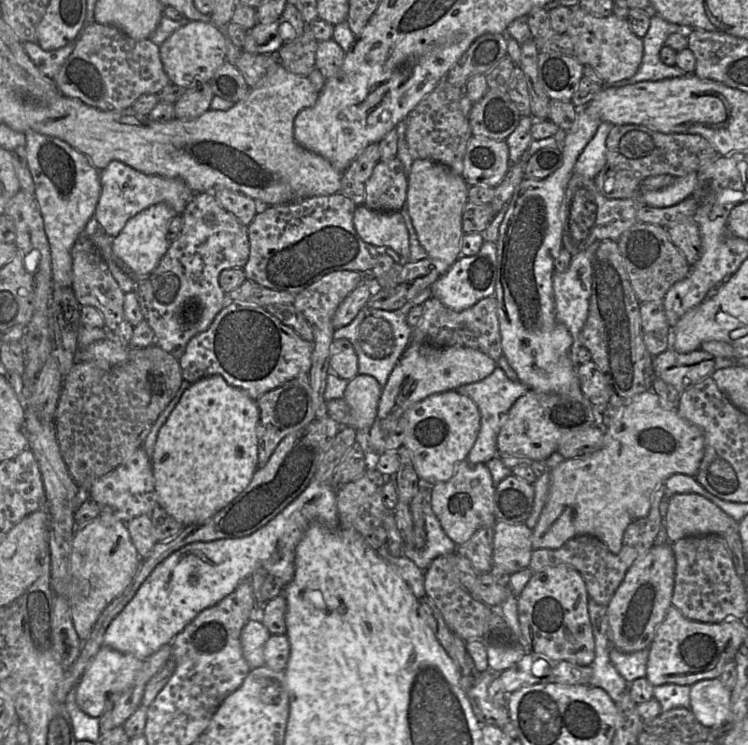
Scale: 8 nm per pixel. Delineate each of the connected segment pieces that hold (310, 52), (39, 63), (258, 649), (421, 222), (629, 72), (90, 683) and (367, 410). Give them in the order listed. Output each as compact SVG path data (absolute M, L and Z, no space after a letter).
M309 26L302 35L289 43L283 43L276 52L276 60L289 72L308 76L315 67L315 54L319 41Z
M75 41L57 50L45 51L37 43L23 42L22 47L31 61L45 76L53 79L73 52Z
M258 618L250 619L241 633L243 655L251 669L265 665L264 646L272 634Z
M430 159L413 160L407 175L406 207L411 218L420 245L425 249L427 258L445 263L447 270L461 257L461 243L464 236L462 215L468 203L469 186L462 176L454 173L449 167Z
M580 7L573 8L566 34L572 40L574 56L582 65L591 66L602 78L603 85L629 79L637 72L643 57L643 39L631 30L626 18L613 13L596 17Z
M102 645L76 686L76 702L91 717L100 718L111 696L127 690L134 682L143 661L136 656Z
M358 374L348 381L343 399L352 412L352 427L367 432L377 416L383 387L370 375Z

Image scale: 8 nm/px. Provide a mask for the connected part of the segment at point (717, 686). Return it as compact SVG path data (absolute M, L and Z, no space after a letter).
M720 679L700 680L690 687L690 710L706 727L729 725L731 690Z

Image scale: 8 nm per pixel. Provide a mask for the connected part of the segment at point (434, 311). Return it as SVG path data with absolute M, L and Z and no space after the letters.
M431 296L423 304L422 321L412 329L410 342L439 348L471 348L497 362L503 356L497 308L498 302L494 296L484 298L474 306L460 312L451 310L436 297Z

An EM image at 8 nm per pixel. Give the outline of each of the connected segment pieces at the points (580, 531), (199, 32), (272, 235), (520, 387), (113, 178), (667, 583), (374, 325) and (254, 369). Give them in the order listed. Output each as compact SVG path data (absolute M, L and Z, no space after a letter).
M654 392L637 395L606 427L604 444L599 450L563 460L551 470L549 497L532 531L533 549L558 549L576 536L590 535L605 543L611 552L618 553L626 528L631 522L648 515L653 493L666 479L674 474L696 476L704 446L701 429L682 419L677 411L663 409Z
M189 21L175 30L159 47L163 69L170 83L184 89L209 82L215 71L226 61L225 35L211 22Z
M341 192L319 195L288 204L262 206L247 226L250 253L243 271L246 279L263 287L296 295L333 271L349 270L369 275L381 249L364 242L357 234L353 216L357 205Z
M496 364L495 370L488 377L479 382L462 385L456 391L472 399L481 414L480 432L466 460L472 464L486 464L497 457L498 435L510 409L520 397L529 391L529 388L518 380L510 380L503 369Z
M117 160L111 161L100 171L100 183L100 196L93 217L98 227L112 239L121 232L129 219L152 205L166 203L177 215L181 215L196 194L179 178L146 175Z
M670 543L653 545L631 566L607 606L608 638L611 647L632 653L650 646L656 629L672 606L675 567Z
M367 316L359 326L358 339L363 352L371 358L388 357L394 349L391 325L382 318Z
M232 302L217 314L209 328L194 336L179 359L184 381L191 384L214 375L222 376L232 387L245 392L256 400L261 395L282 386L302 373L308 373L312 365L312 342L304 340L289 326L270 314L265 308L255 304Z

